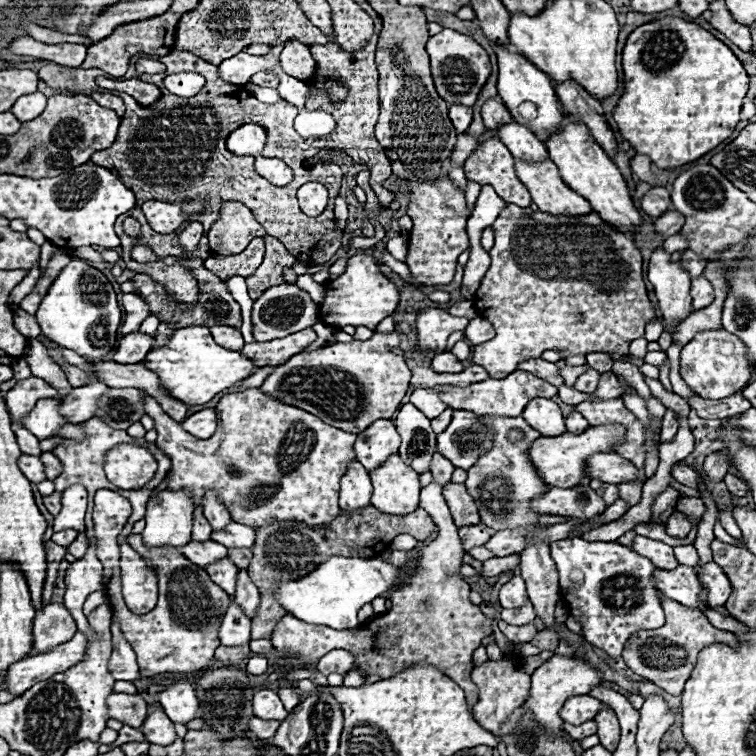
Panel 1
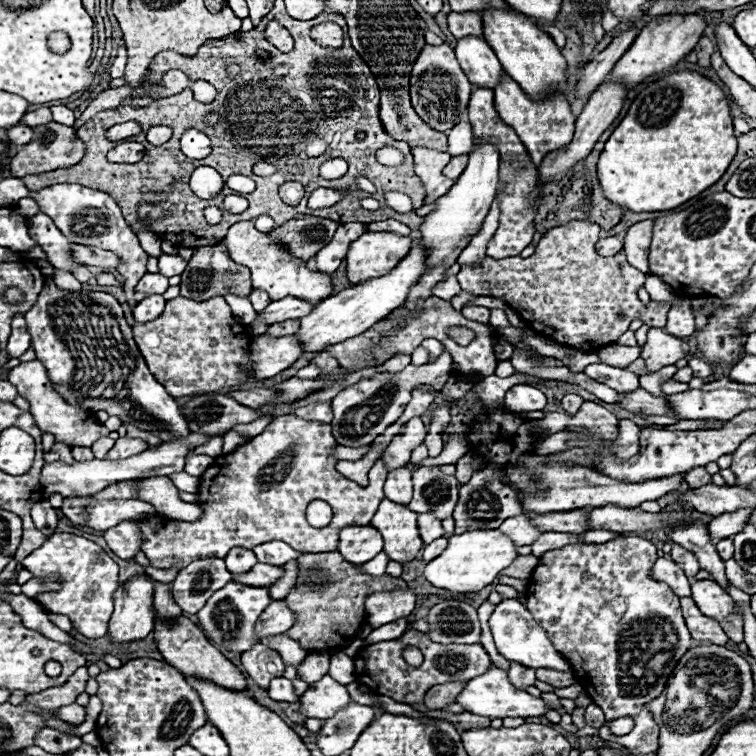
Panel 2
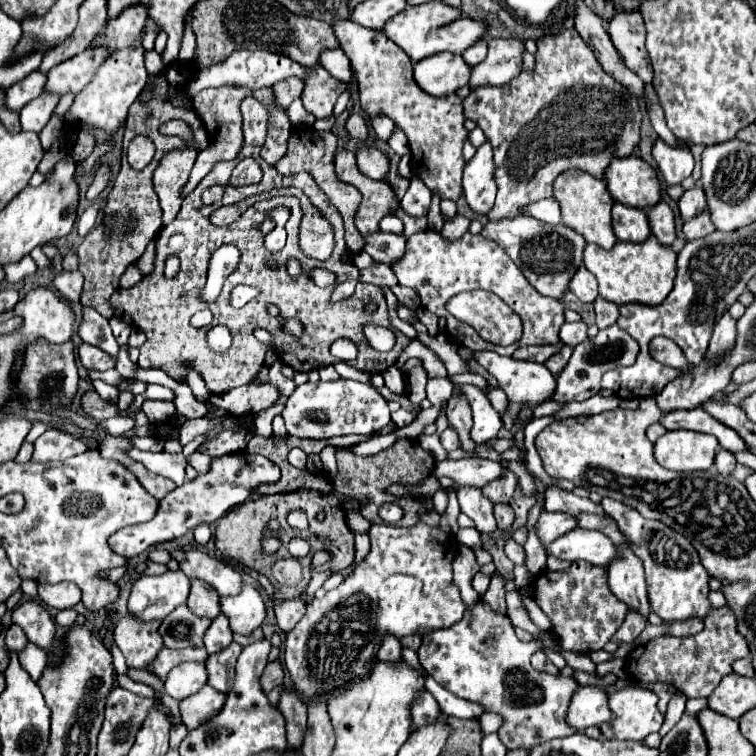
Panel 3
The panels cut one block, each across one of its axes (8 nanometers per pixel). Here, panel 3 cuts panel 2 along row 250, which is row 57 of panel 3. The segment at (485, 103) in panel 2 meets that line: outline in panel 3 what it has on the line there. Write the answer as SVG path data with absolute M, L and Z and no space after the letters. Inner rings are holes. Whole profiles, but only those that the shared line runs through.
M492 38L488 42L488 56L484 62L472 68L470 86L482 84L506 84L518 76L522 70L522 52L524 44L516 38Z

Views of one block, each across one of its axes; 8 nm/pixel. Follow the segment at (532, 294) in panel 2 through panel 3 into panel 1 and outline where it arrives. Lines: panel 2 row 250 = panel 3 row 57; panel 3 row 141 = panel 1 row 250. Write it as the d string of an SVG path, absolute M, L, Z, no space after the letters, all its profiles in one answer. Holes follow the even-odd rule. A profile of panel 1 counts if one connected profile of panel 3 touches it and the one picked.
M508 204L508 208L504 208L500 212L500 216L496 218L496 222L492 224L494 228L494 236L496 236L496 244L490 250L490 268L484 274L480 288L474 294L474 306L478 310L478 314L486 320L492 322L492 326L496 328L496 336L494 340L488 340L486 344L478 344L472 350L472 360L474 364L480 364L488 370L488 374L492 378L506 378L508 374L512 374L514 370L518 370L518 364L522 360L530 360L530 358L540 358L542 352L546 350L556 350L562 358L568 356L586 356L590 352L604 352L604 354L618 354L618 356L628 356L628 346L632 340L642 338L644 336L644 326L656 318L656 312L652 308L652 302L648 300L648 290L642 278L642 254L636 248L636 244L626 238L622 232L618 232L614 226L606 224L598 212L590 212L586 216L554 216L554 214L546 214L546 212L534 212L530 208L518 208L514 204Z

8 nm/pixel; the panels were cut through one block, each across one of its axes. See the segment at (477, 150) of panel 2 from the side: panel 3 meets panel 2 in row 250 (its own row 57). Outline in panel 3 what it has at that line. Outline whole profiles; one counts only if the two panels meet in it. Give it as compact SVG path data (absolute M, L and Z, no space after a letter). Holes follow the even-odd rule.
M438 52L414 64L414 80L430 96L448 96L468 84L470 66L462 56Z

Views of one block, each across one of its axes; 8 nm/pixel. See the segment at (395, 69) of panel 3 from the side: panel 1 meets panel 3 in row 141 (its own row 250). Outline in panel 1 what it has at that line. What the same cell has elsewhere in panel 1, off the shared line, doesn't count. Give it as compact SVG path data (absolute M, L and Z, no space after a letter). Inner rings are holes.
M436 178L432 182L408 182L410 188L410 206L408 216L414 226L408 234L408 254L406 266L412 276L412 286L442 286L450 284L456 272L458 256L468 250L468 234L466 220L470 210L466 206L464 192L454 188L448 178Z

